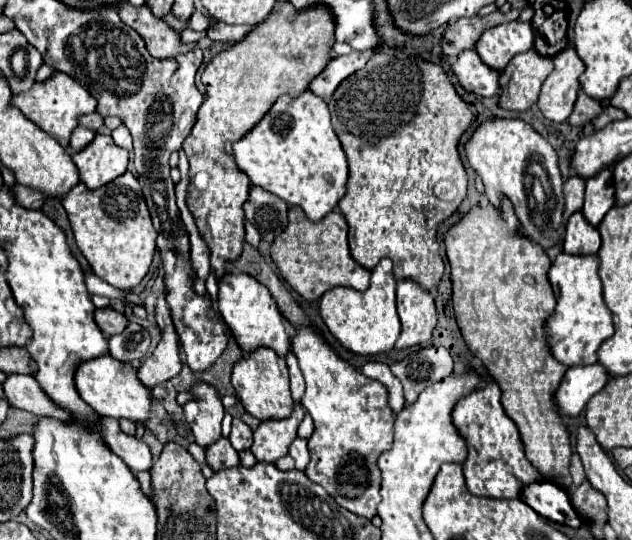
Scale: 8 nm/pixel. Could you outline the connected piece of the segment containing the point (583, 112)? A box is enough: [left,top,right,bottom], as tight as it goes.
[568,91,602,125]

